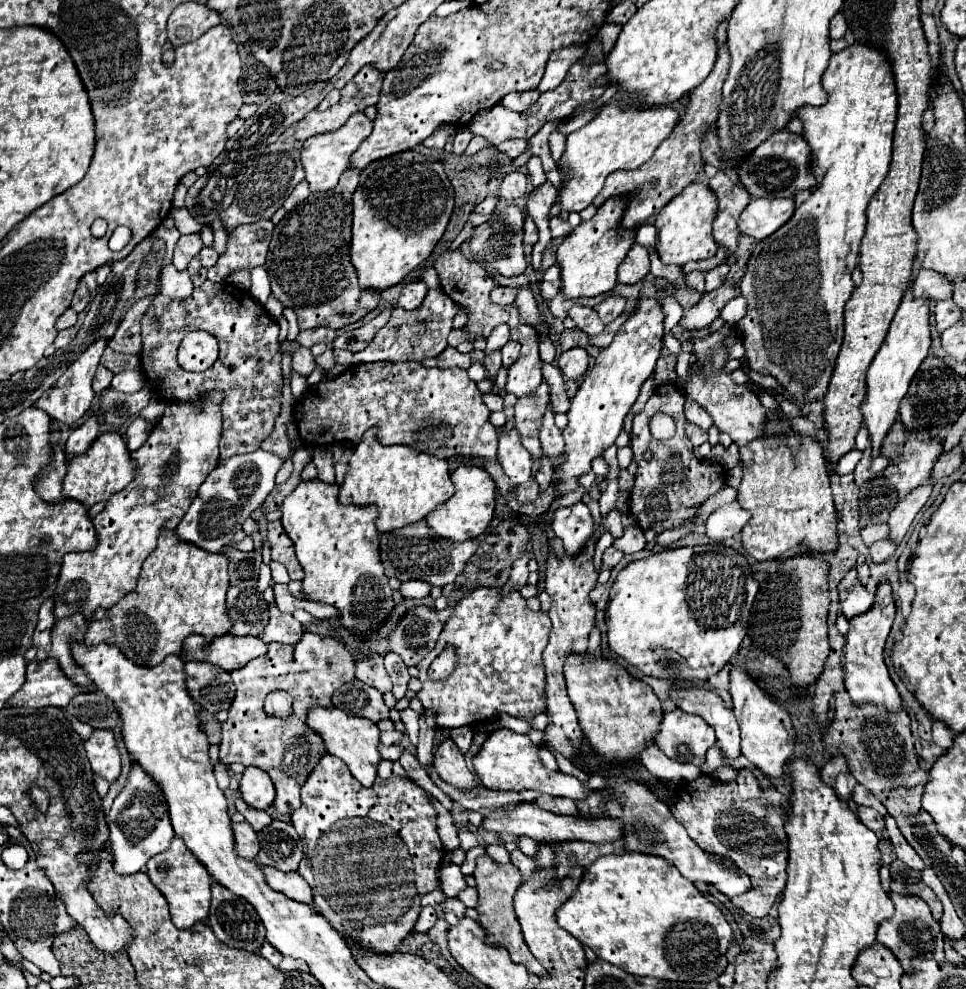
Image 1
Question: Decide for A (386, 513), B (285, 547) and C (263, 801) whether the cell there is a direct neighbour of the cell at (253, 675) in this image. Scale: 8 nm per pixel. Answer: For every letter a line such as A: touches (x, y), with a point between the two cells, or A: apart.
A: apart
B: apart
C: touches (269, 777)

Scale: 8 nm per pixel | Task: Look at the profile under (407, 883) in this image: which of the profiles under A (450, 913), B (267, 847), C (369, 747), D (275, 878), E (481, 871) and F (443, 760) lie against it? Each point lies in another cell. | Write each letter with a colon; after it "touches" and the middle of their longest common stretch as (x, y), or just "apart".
A: apart
B: touches (301, 843)
C: touches (350, 771)
D: touches (308, 884)
E: apart
F: apart

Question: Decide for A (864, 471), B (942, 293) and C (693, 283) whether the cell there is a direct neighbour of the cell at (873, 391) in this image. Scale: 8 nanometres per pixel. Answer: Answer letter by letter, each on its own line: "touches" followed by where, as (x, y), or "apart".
A: touches (872, 455)
B: touches (917, 296)
C: apart

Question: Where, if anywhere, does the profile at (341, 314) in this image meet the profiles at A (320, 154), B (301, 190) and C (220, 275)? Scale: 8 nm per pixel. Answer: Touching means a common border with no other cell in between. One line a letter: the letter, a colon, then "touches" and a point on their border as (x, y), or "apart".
A: touches (331, 188)
B: touches (299, 202)
C: touches (269, 244)

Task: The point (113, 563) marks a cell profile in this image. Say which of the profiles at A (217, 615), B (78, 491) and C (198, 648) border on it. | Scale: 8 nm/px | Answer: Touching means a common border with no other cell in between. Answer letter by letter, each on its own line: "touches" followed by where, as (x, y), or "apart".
A: touches (138, 577)
B: touches (130, 481)
C: apart

